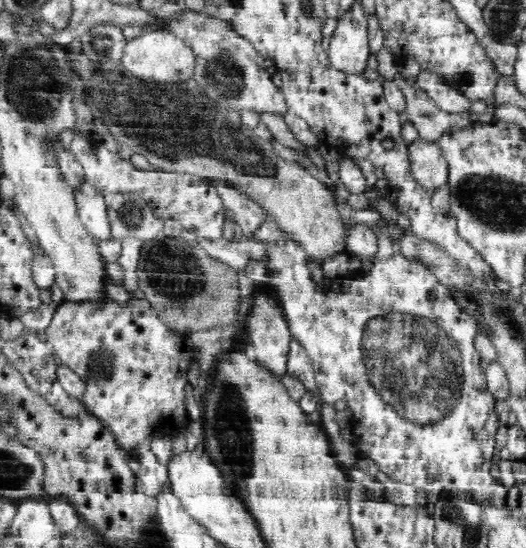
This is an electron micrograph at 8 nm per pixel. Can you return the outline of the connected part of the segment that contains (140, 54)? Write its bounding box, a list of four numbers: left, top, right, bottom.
[121,30,196,83]

